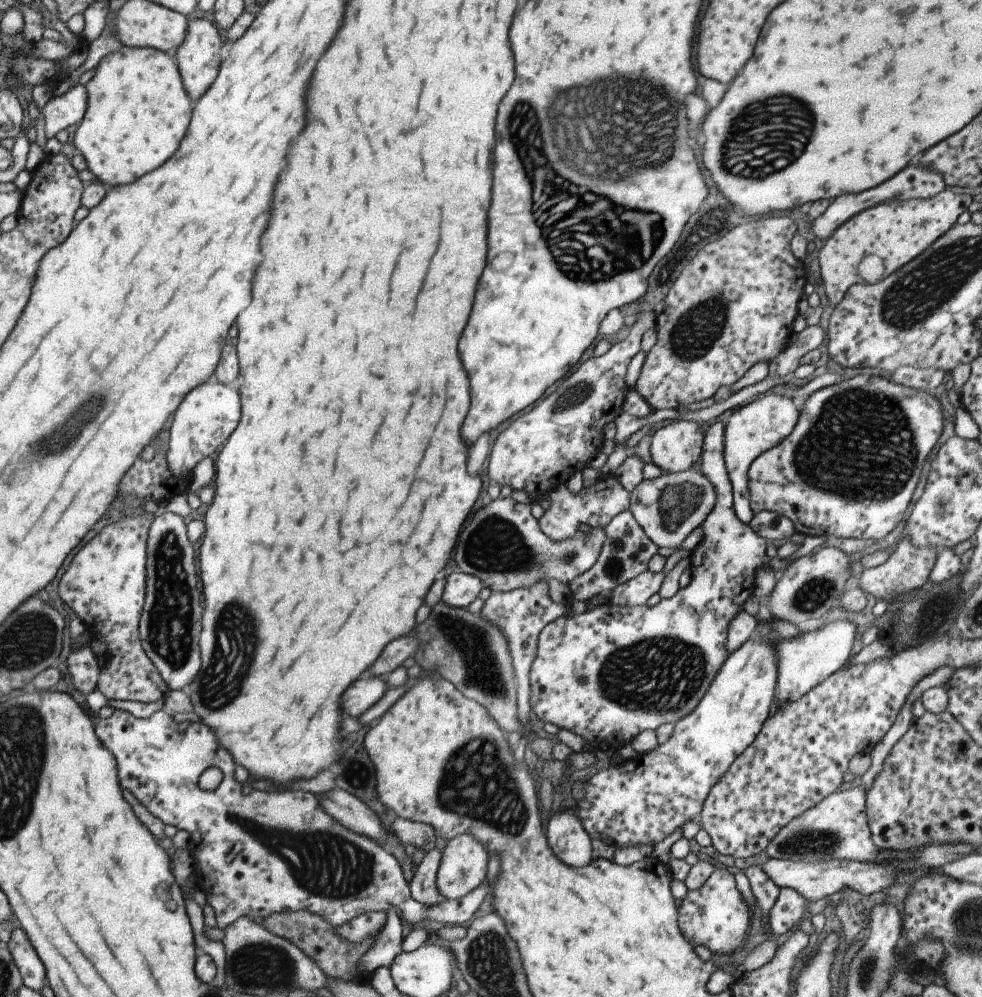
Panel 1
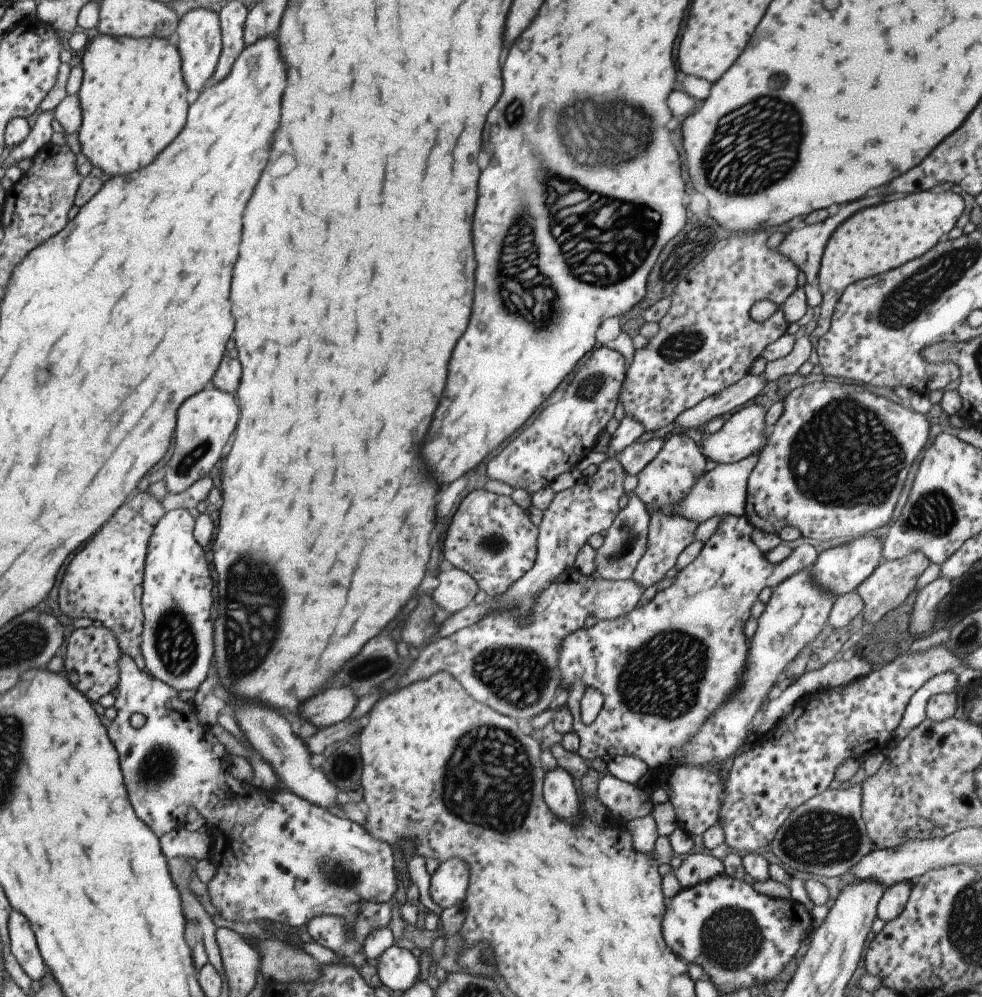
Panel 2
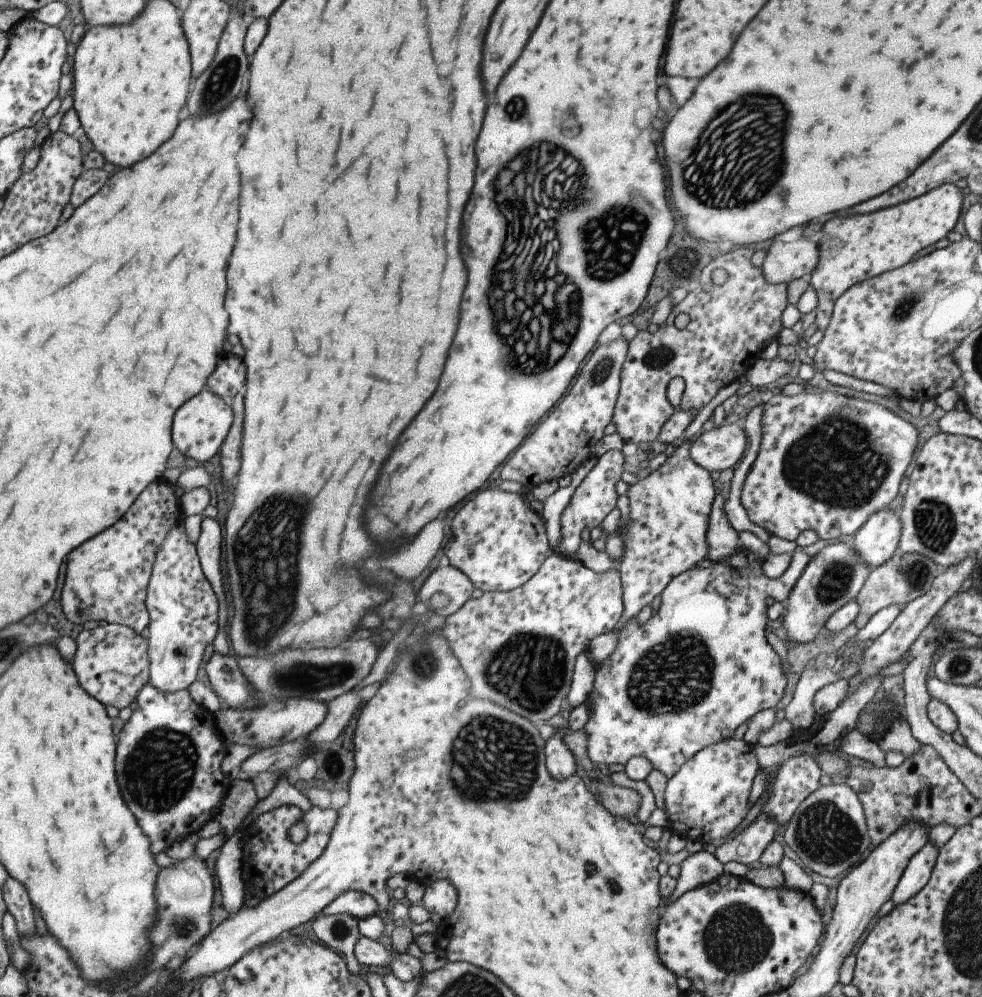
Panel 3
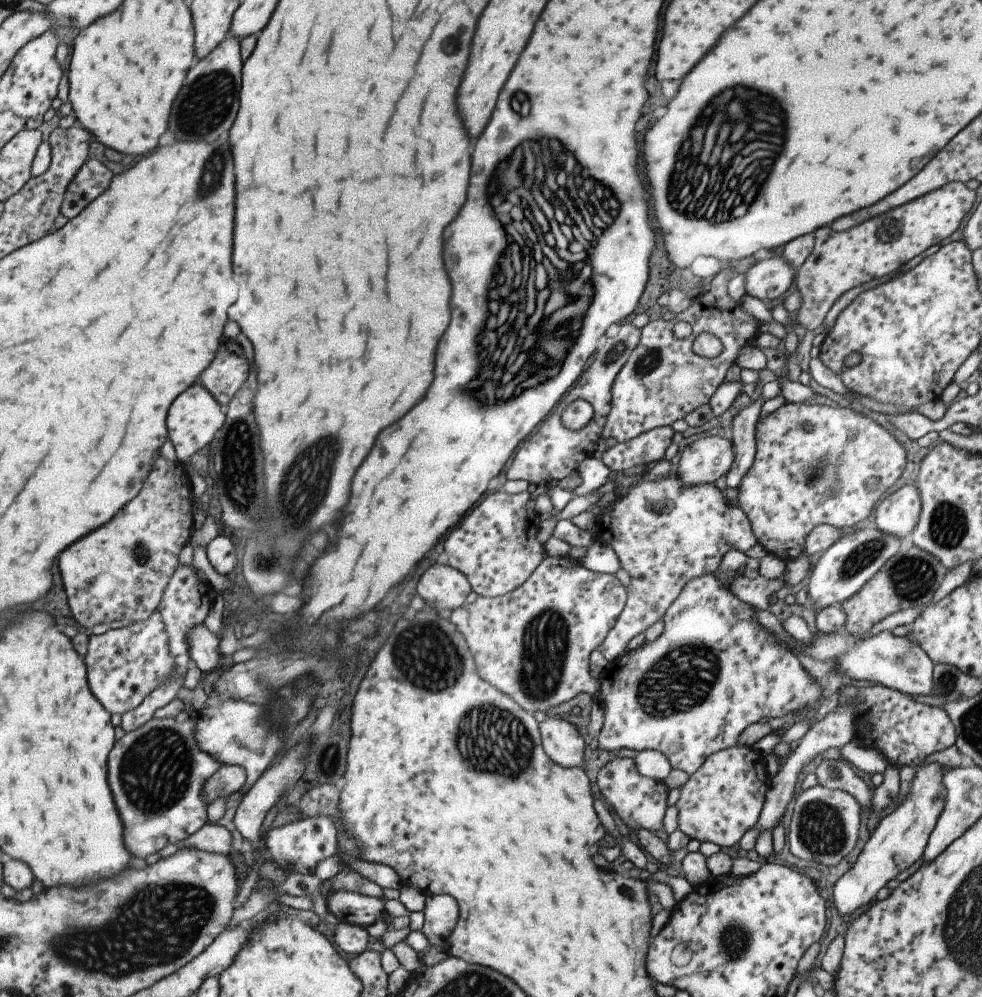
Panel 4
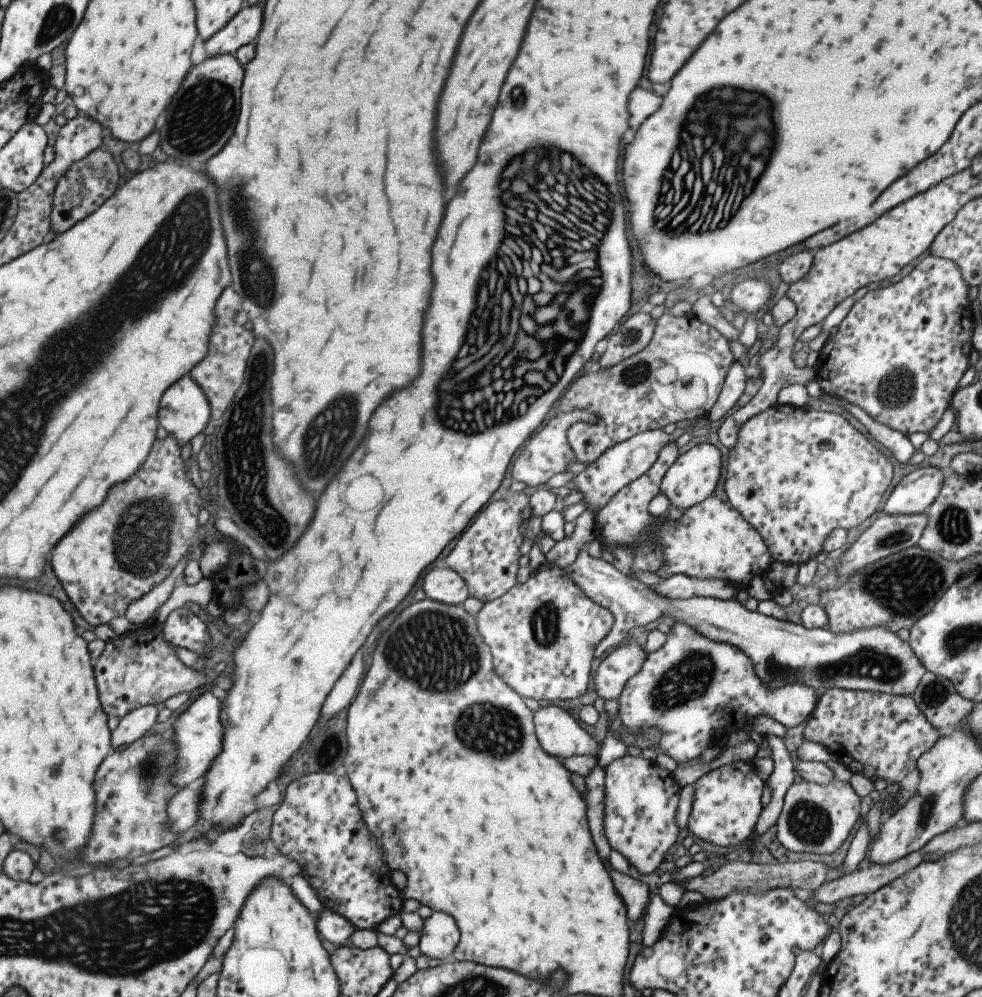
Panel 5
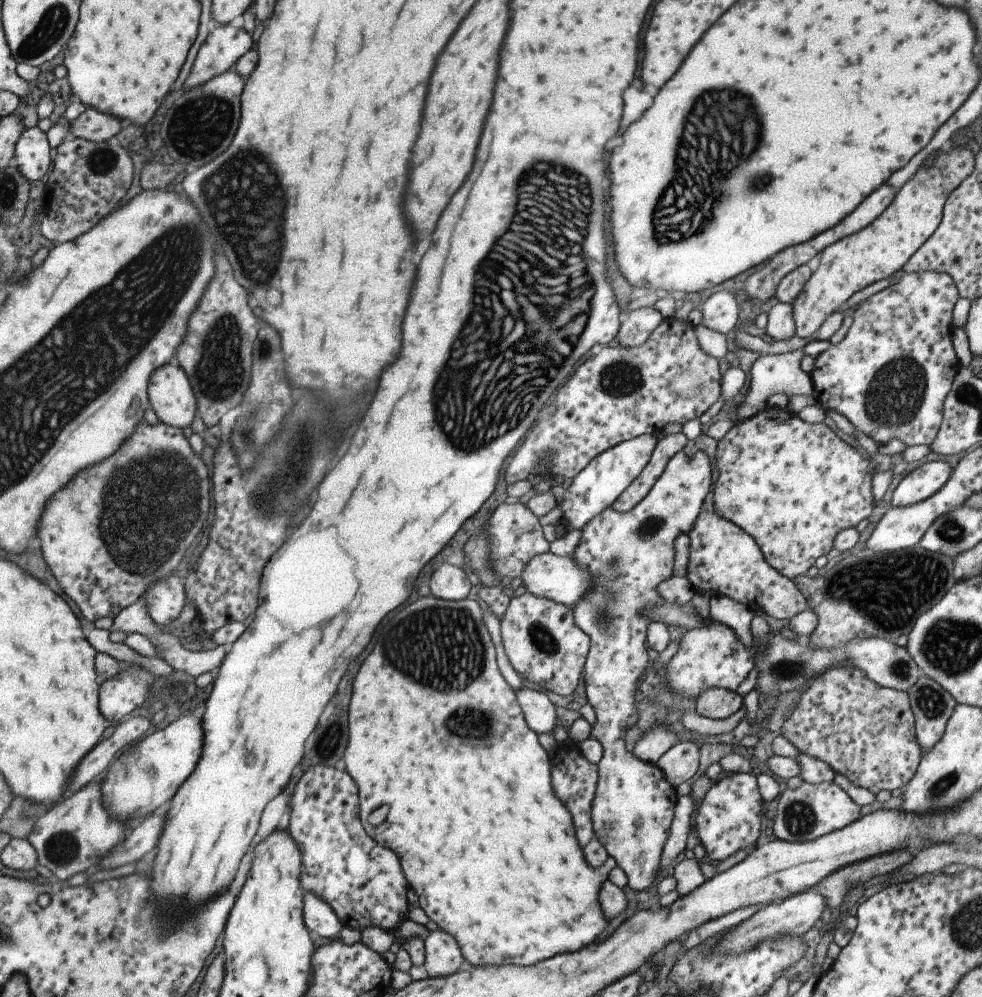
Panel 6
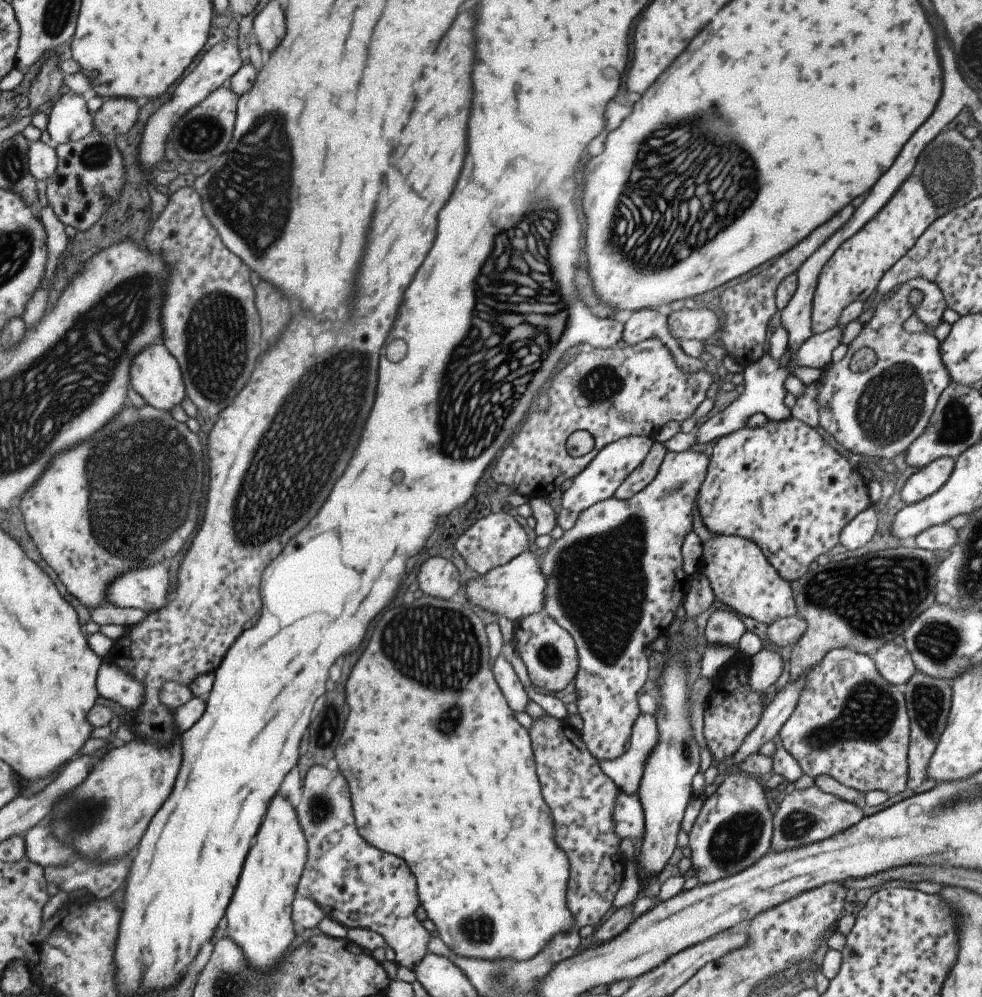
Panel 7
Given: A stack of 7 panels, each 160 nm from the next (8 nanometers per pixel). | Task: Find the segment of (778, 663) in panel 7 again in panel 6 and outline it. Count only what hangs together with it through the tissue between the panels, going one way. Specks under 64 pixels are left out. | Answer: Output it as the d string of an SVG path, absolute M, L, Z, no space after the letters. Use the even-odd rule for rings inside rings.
M740 707L731 716L721 720L713 720L699 716L694 712L683 714L680 724L688 731L695 731L701 735L718 735L730 732L745 716L746 709Z

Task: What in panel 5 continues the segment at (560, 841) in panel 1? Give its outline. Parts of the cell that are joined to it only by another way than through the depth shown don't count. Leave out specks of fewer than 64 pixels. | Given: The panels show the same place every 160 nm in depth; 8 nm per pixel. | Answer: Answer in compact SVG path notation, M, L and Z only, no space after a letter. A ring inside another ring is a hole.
M553 704L540 706L532 712L532 723L534 724L534 733L538 743L552 757L561 756L561 758L567 758L568 756L587 754L587 756L597 758L600 745L590 734L577 725L577 722L567 711L563 711Z

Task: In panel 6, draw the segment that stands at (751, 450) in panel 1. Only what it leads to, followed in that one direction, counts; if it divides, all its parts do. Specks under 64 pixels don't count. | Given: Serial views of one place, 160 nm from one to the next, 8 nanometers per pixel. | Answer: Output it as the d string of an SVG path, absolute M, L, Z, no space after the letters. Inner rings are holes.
M696 451L686 455L676 452L665 465L661 475L647 494L631 507L630 511L617 512L604 508L592 516L581 528L580 537L570 554L571 560L586 569L594 579L592 587L586 590L571 606L574 625L589 637L590 645L583 665L582 675L587 702L592 706L595 722L590 726L589 736L602 746L602 757L598 760L598 783L591 801L590 817L598 841L608 856L623 870L627 886L635 892L643 891L654 880L654 874L661 856L663 843L667 838L677 792L666 783L662 772L649 763L641 762L633 752L627 752L623 745L623 733L637 722L635 690L639 678L647 668L645 650L646 628L652 623L641 613L644 609L662 604L658 584L672 576L674 570L674 540L677 535L688 534L701 513L701 504L711 486L711 466L707 454Z

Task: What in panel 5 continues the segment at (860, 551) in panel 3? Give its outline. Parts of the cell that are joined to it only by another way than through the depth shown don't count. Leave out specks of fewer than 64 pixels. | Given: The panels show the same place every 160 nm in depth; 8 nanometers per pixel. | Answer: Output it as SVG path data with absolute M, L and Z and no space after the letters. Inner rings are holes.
M922 466L903 476L885 500L882 512L890 515L910 515L925 511L939 494L944 476L944 470L933 466Z

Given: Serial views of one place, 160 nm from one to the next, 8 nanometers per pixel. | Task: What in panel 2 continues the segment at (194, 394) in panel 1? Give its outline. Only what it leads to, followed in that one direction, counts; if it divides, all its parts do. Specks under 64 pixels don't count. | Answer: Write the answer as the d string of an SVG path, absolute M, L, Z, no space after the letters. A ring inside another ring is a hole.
M211 386L200 390L195 396L182 402L176 412L176 425L173 431L173 452L167 462L164 476L168 493L177 494L191 483L208 474L213 464L219 460L221 448L229 440L237 424L237 406L231 394L219 392ZM185 509L167 511L155 524L146 546L140 598L144 618L140 651L144 660L144 670L177 692L197 688L205 680L213 652L213 636L211 636L213 630L209 618L209 610L213 606L213 596L211 596L213 582L211 582L205 554L195 542L193 527L194 518L191 518Z

